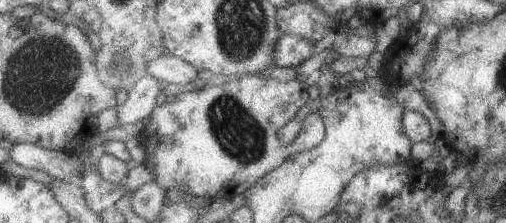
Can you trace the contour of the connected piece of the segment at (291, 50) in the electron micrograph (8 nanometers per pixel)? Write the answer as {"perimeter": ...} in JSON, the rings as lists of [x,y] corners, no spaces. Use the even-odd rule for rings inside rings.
{"perimeter":[[[284,35],[280,38],[275,53],[275,64],[278,67],[300,67],[316,52],[314,41],[299,35]]]}

